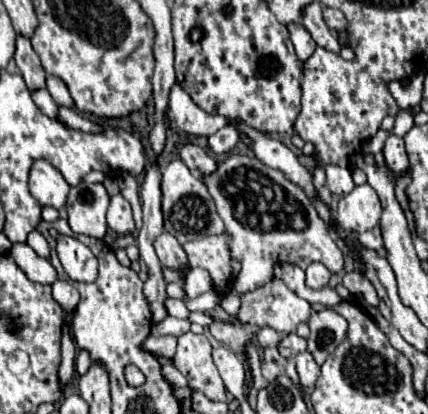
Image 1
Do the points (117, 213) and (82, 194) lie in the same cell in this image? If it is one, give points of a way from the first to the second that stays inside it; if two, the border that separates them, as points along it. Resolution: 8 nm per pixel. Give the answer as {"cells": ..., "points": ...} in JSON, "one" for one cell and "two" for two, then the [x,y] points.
{"cells":"two","points":[[110,232],[109,226],[107,225],[106,214],[109,208],[111,197]]}

